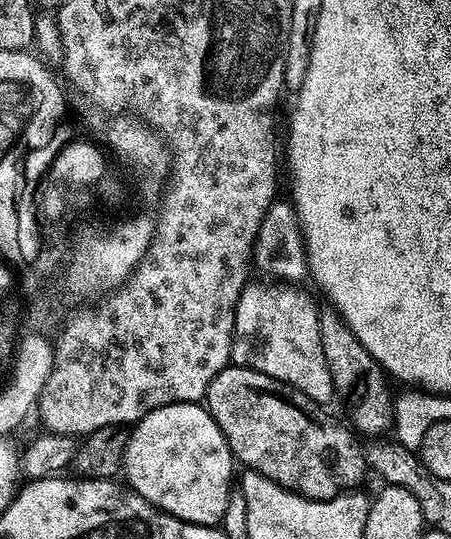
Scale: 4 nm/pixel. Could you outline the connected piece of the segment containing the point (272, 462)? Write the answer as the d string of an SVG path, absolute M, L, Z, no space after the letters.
M229 365L224 371L217 373L207 390L205 406L221 429L232 456L244 468L269 477L277 485L295 492L296 495L303 495L306 499L336 499L344 493L354 492L358 488L355 486L369 475L364 448L359 448L359 439L350 426L342 427L327 412L330 410L326 406L305 397L305 393L301 393L296 387L254 371L252 367Z

